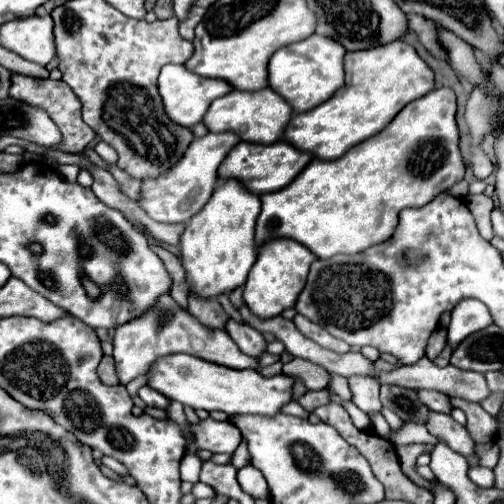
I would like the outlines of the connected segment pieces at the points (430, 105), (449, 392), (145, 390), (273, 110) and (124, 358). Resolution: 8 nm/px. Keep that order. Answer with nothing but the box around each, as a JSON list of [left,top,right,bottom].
[[256,88,466,258],[376,356,490,402],[138,386,168,408],[204,88,292,144],[112,294,256,384]]

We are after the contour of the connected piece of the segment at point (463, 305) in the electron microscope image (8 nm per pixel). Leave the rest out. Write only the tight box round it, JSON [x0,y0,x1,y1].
[448,298,494,348]

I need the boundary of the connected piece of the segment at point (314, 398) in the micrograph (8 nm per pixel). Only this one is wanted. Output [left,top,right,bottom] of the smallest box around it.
[298,390,330,412]

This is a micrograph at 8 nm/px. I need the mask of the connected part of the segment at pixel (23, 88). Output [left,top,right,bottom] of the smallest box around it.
[10,74,96,154]

